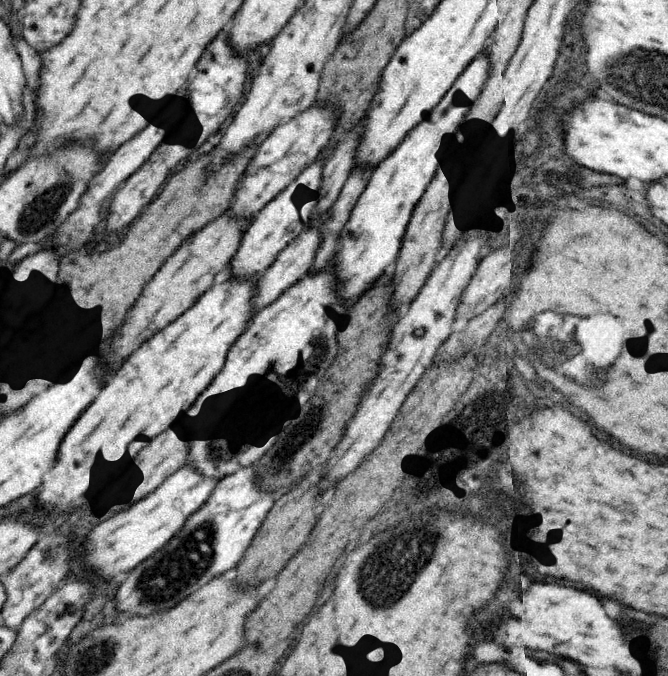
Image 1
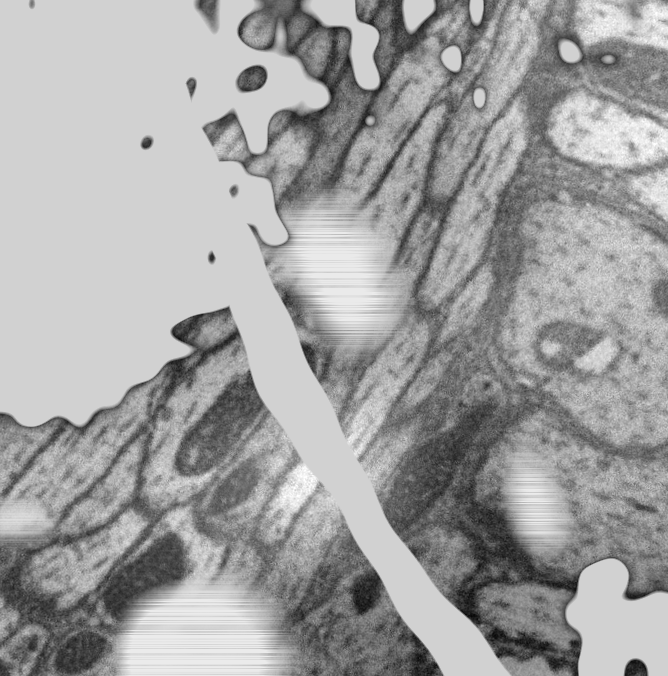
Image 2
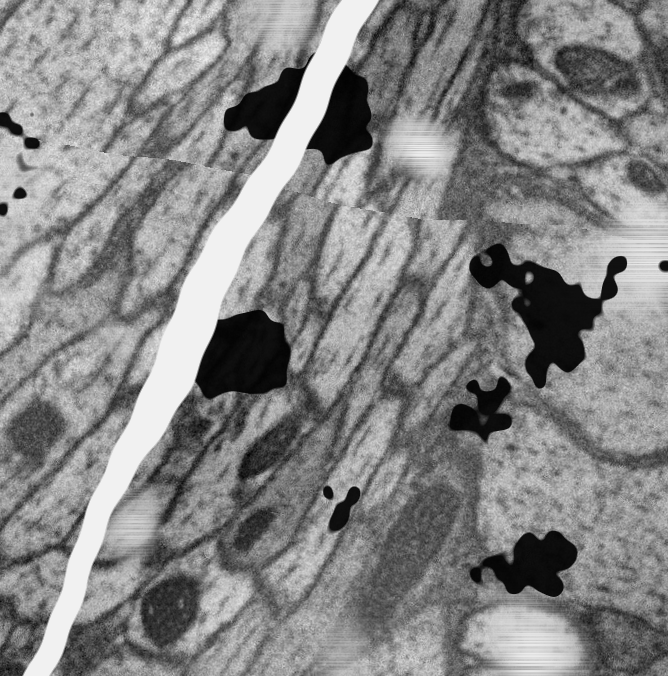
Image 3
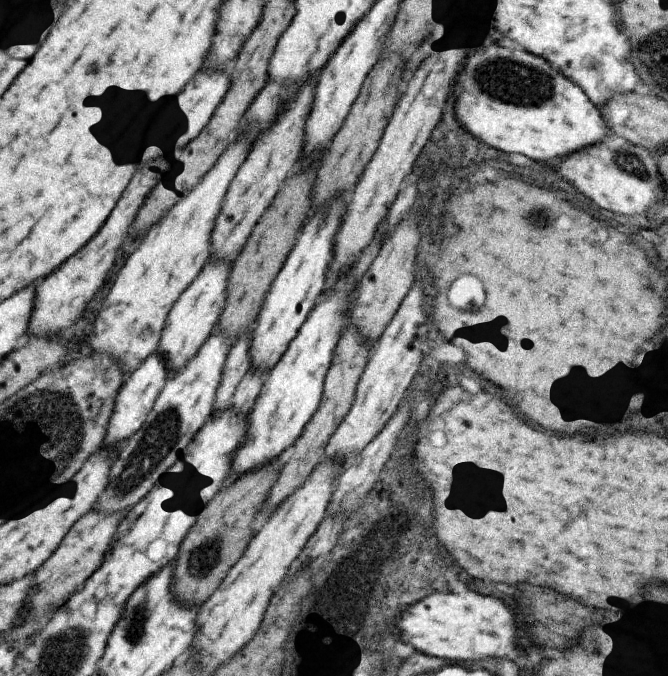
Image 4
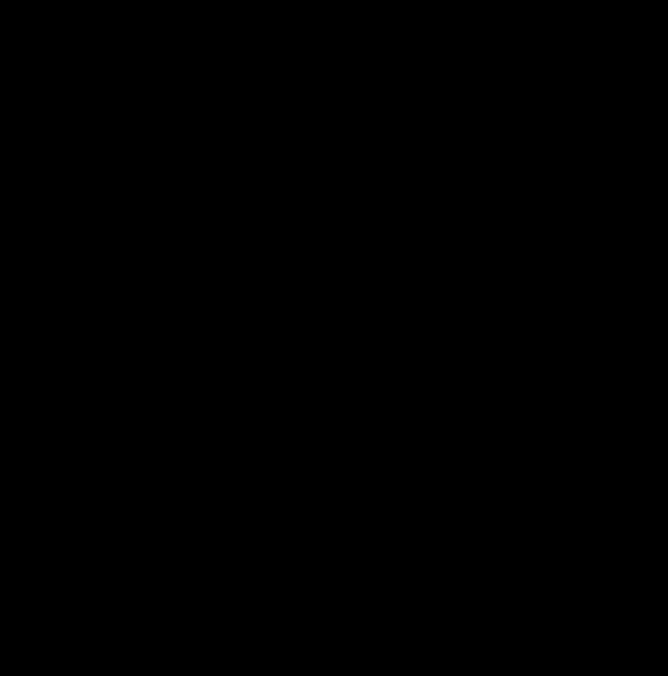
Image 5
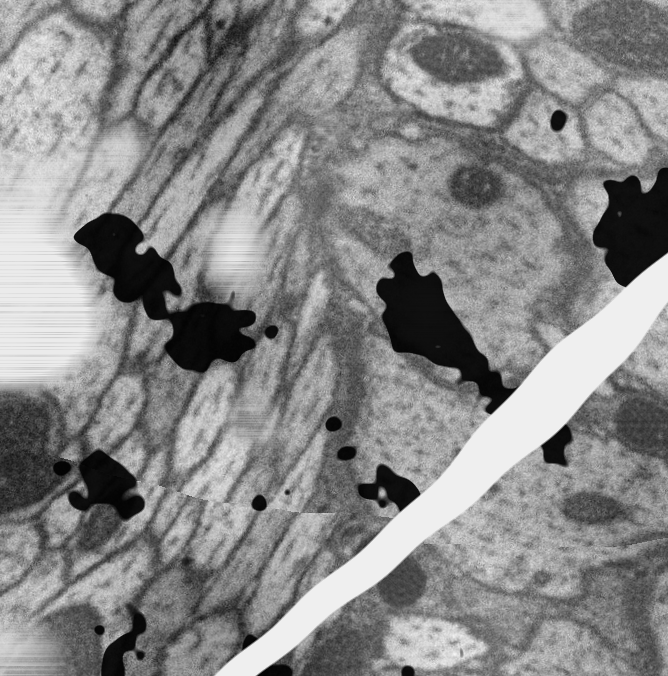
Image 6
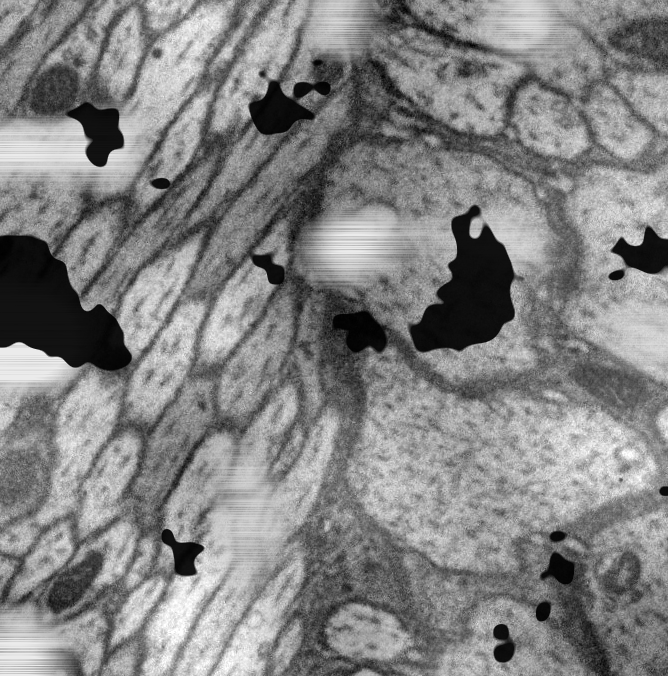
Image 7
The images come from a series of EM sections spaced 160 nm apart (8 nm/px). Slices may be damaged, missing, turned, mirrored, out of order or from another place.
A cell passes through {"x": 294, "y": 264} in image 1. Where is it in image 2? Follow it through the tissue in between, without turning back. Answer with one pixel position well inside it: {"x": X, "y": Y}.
{"x": 220, "y": 323}

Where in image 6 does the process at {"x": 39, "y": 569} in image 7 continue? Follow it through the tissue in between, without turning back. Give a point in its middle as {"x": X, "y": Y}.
{"x": 62, "y": 520}

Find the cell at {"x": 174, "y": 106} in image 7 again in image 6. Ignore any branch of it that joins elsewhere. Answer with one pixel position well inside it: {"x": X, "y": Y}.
{"x": 162, "y": 16}

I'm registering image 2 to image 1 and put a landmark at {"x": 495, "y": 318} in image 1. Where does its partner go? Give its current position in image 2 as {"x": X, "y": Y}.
{"x": 506, "y": 297}

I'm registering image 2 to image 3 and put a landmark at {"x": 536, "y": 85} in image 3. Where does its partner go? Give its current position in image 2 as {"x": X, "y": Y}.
{"x": 560, "y": 77}

